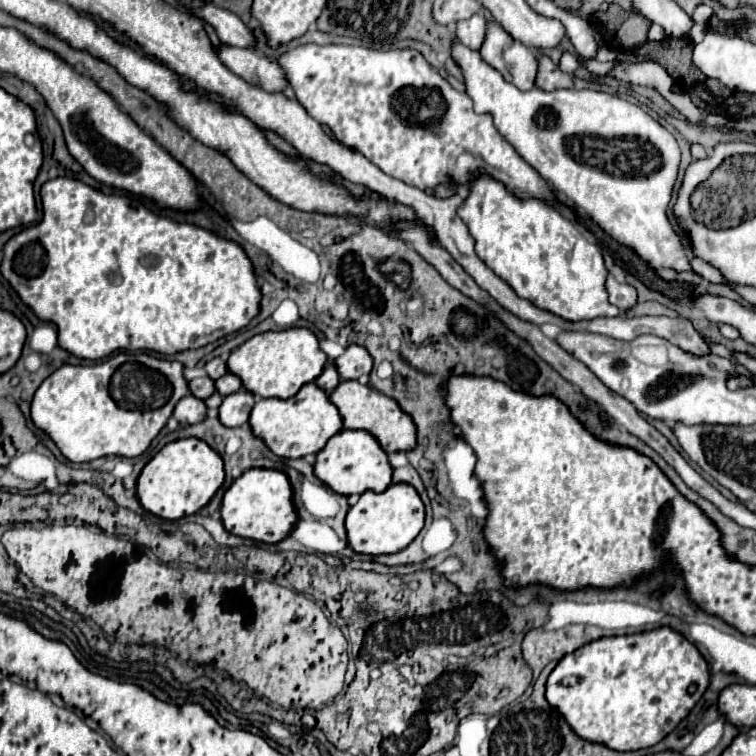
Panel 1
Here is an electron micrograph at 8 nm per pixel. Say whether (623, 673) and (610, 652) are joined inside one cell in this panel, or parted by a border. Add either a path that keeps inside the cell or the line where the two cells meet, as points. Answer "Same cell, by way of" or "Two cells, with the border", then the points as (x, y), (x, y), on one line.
Same cell, by way of (627, 674), (629, 663)

